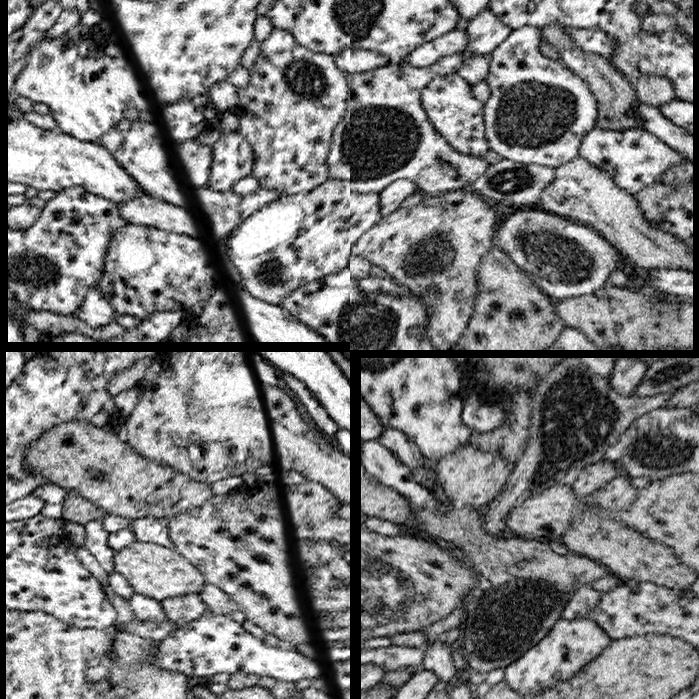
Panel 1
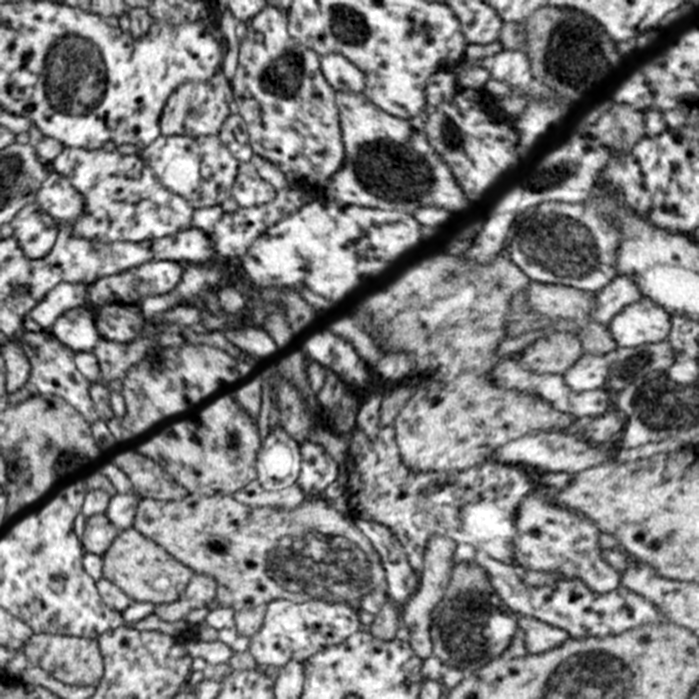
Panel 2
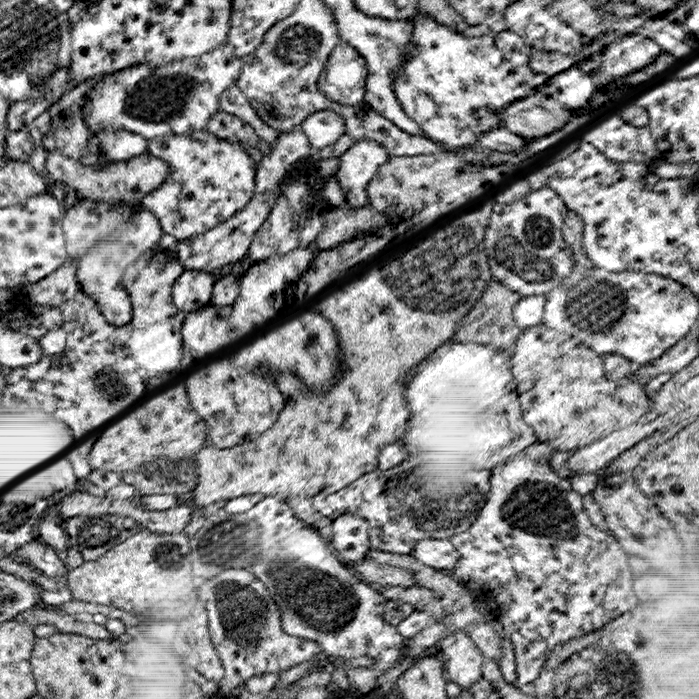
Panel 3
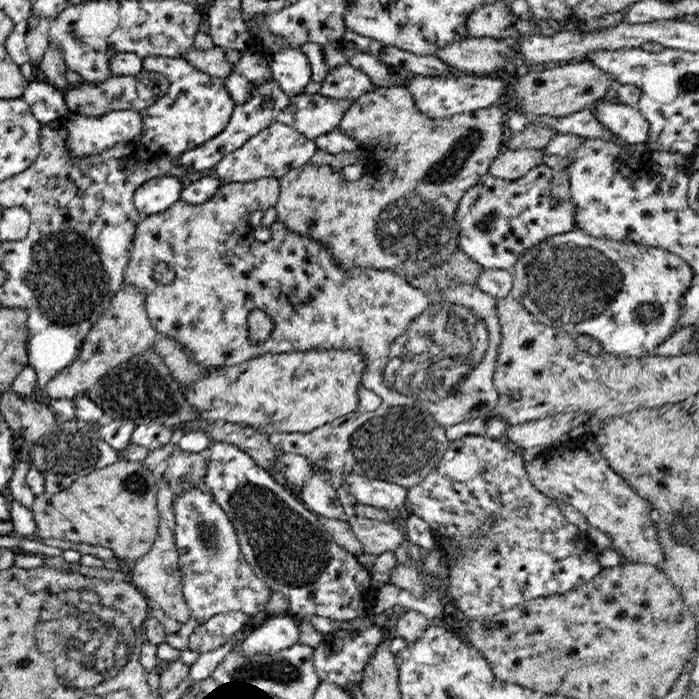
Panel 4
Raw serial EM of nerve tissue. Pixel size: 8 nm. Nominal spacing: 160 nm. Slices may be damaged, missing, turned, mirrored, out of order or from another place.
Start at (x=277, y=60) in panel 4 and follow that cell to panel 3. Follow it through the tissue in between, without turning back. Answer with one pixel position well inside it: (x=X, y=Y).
(x=321, y=129)

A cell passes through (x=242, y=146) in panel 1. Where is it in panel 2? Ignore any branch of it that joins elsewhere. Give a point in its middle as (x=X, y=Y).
(x=248, y=189)

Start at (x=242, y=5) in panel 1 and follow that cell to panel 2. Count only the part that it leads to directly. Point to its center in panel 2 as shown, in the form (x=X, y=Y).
(x=92, y=85)

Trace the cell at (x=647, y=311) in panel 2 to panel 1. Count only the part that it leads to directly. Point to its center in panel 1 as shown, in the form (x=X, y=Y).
(x=628, y=371)

